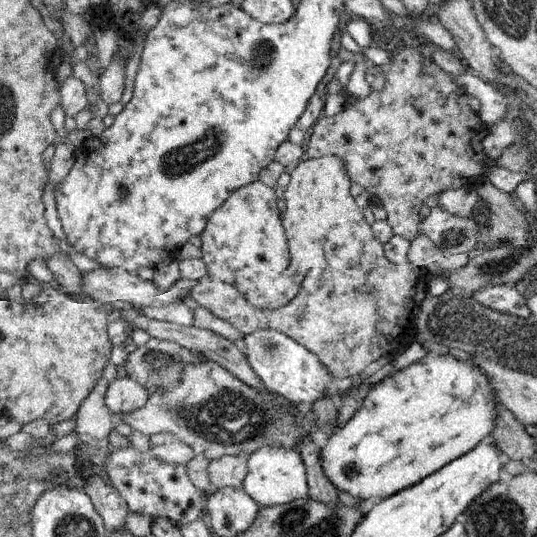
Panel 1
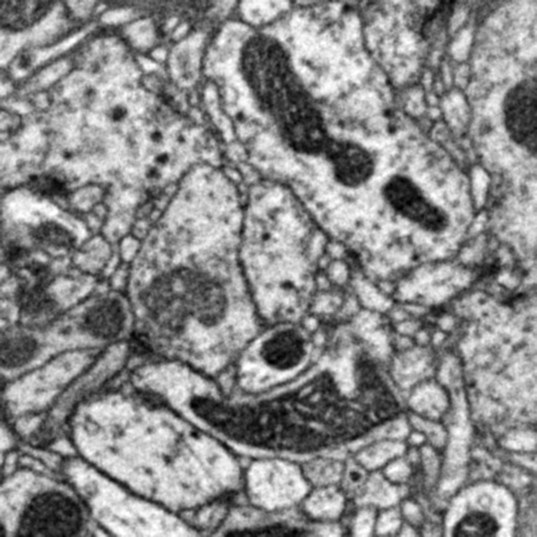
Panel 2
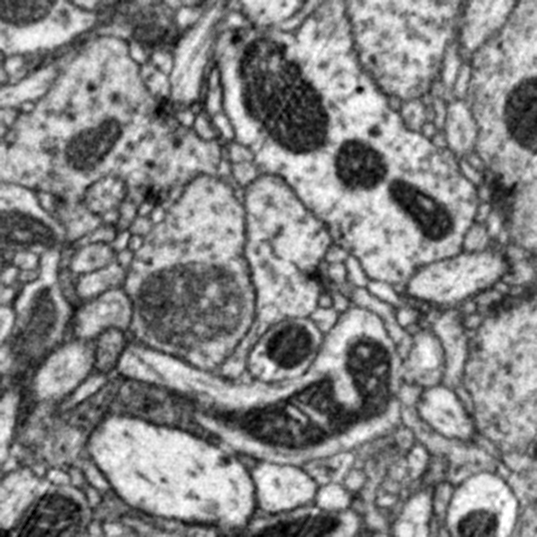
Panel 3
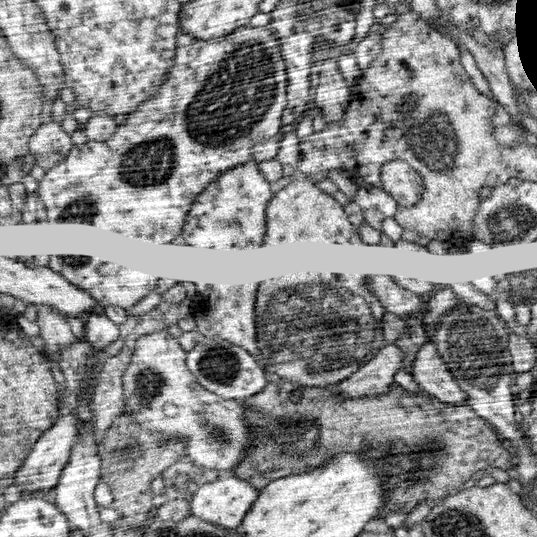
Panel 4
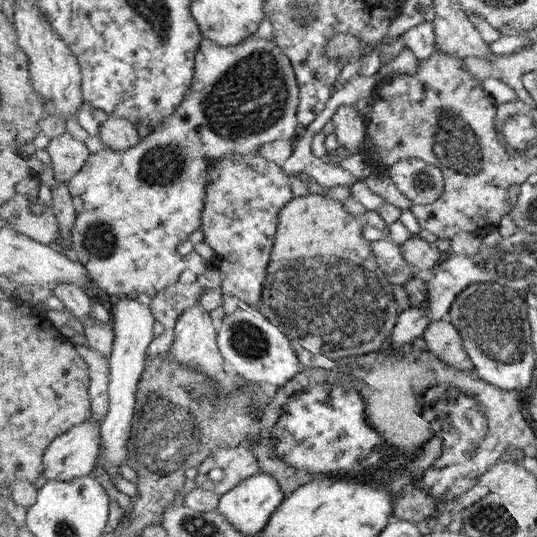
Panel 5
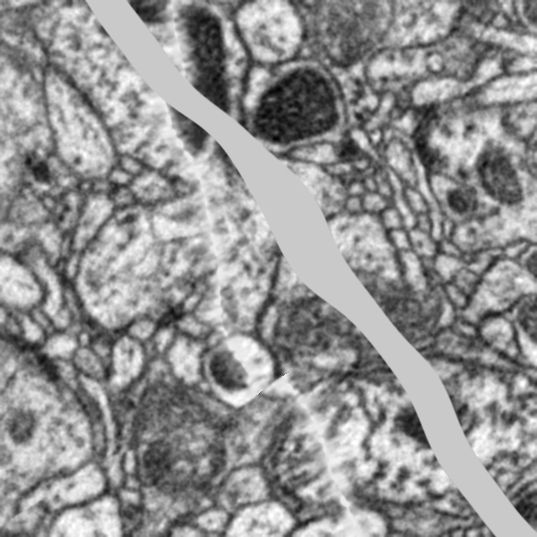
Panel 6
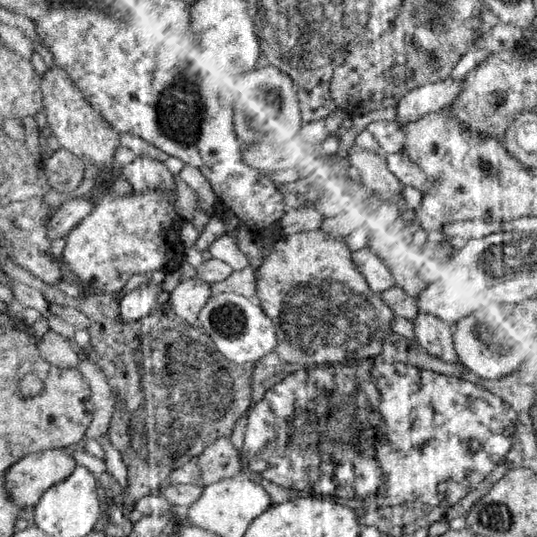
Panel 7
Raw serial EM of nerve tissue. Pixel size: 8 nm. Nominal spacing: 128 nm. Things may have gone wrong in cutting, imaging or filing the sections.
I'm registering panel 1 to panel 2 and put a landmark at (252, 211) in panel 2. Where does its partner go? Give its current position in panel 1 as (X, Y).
(272, 212)

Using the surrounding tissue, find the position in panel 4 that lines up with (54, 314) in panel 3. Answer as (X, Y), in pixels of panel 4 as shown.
(458, 338)

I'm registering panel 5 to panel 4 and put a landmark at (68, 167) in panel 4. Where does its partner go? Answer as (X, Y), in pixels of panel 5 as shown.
(83, 166)

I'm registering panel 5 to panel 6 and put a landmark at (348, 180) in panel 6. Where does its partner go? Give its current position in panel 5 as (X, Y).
(298, 176)

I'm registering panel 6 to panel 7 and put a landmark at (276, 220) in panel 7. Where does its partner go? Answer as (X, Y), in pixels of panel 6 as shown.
(271, 245)

